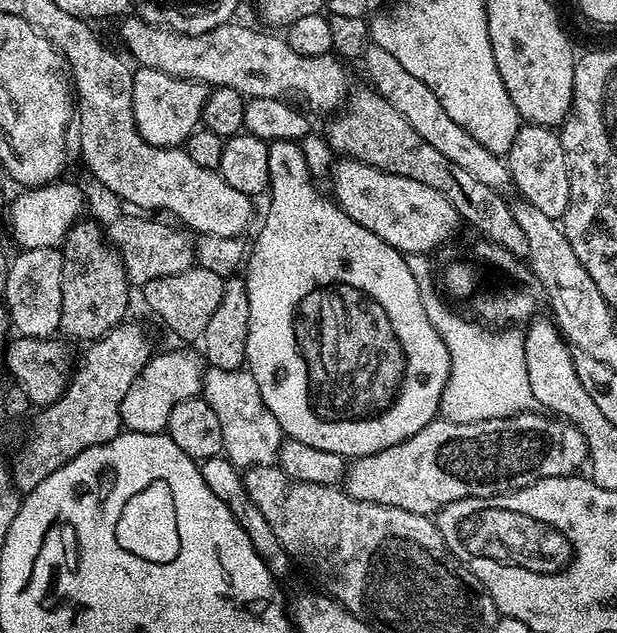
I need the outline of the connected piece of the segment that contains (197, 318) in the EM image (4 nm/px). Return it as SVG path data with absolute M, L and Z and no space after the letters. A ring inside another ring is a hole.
M199 266L187 268L182 274L170 274L166 278L154 278L142 285L144 300L148 308L177 336L177 341L199 341L203 337L210 317L222 302L225 277L216 276L213 271Z

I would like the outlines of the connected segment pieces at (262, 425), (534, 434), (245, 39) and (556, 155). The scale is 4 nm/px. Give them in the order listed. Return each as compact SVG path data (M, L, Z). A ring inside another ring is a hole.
M207 367L201 395L221 423L223 453L233 467L242 466L241 469L246 470L258 465L273 465L277 461L284 435L278 420L262 400L258 382L254 381L254 376L247 369L230 371Z
M539 411L520 412L516 416L504 416L502 418L494 418L493 420L479 420L478 422L466 422L459 424L458 422L450 422L443 418L431 420L422 430L418 430L418 434L414 434L410 438L406 438L402 442L398 442L394 446L390 446L386 450L378 450L369 456L357 456L347 465L342 487L348 495L355 500L365 500L366 502L378 502L386 506L394 506L402 510L410 510L414 514L422 514L423 516L432 516L440 511L450 502L458 502L462 498L490 498L491 496L501 496L507 492L517 492L520 488L530 486L534 482L538 482L542 478L550 478L551 476L571 476L579 473L580 468L586 464L586 445L584 443L584 435L563 418L553 418L548 414L541 414Z
M135 14L124 19L119 21L120 36L128 47L127 55L133 61L136 59L135 63L141 68L162 70L171 76L196 80L212 88L233 88L245 98L297 96L304 100L303 107L309 113L335 113L349 99L348 72L344 69L343 59L332 54L303 56L288 45L283 35L267 36L237 22L214 26L214 30L206 30L202 34L186 34L173 32L167 26L148 24Z
M525 123L518 138L514 138L514 146L508 151L506 163L512 176L511 187L520 191L519 199L542 210L546 218L563 221L566 206L570 206L570 174L559 131L544 128L541 124Z

